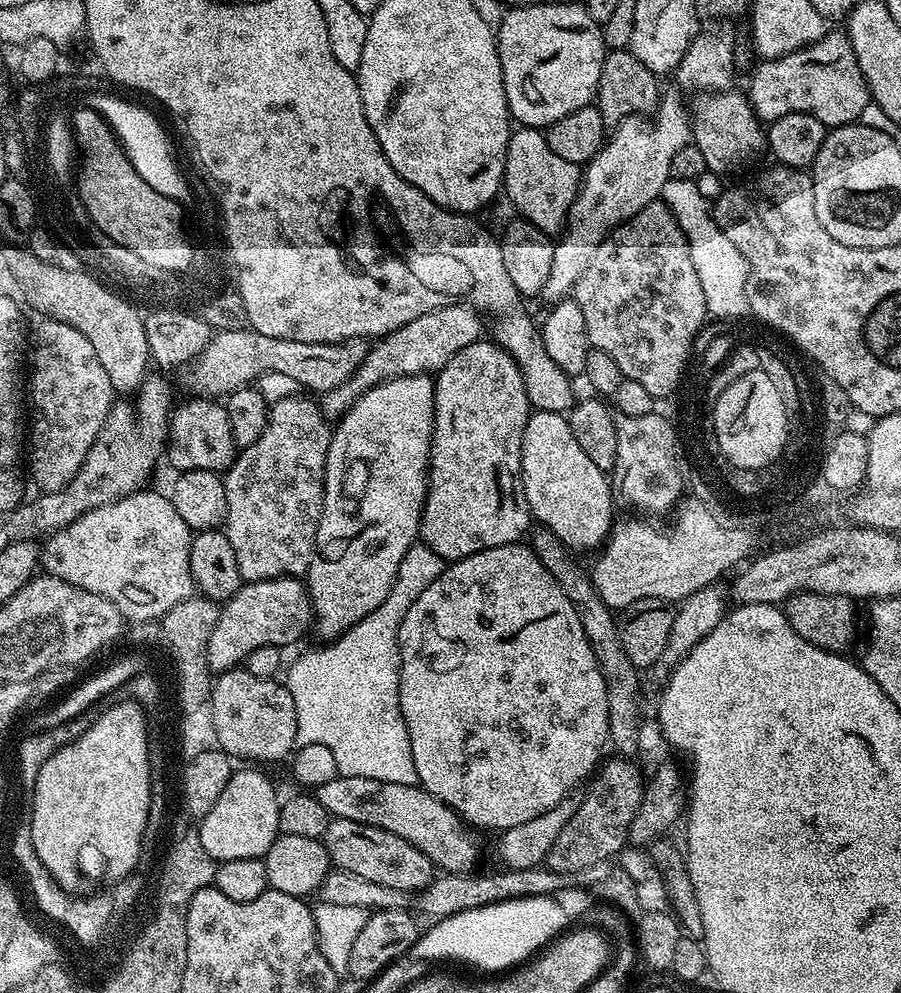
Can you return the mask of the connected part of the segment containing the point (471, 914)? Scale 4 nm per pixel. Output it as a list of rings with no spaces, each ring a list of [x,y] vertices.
[[[566,889],[554,894],[535,896],[534,898],[511,899],[510,902],[492,903],[475,910],[459,911],[458,914],[435,921],[430,930],[425,929],[409,955],[434,964],[436,960],[462,962],[488,974],[496,974],[510,970],[531,959],[538,951],[552,942],[557,936],[577,923],[592,903],[591,895],[583,889]]]

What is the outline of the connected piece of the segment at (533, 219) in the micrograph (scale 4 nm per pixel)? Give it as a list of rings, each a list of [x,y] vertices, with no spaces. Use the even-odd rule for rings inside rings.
[[[520,126],[509,135],[503,191],[508,191],[509,202],[520,211],[517,213],[546,235],[556,238],[565,231],[568,211],[580,192],[581,179],[581,165],[566,162],[566,158],[554,154],[548,145],[547,135],[541,129]]]

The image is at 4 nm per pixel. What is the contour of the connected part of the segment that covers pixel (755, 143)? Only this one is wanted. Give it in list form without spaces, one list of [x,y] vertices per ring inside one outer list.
[[[716,92],[694,110],[693,143],[705,155],[709,172],[727,176],[750,165],[766,146],[763,123],[743,93]]]

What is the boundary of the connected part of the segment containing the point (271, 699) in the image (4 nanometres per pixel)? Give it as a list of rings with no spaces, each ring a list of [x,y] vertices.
[[[237,666],[229,672],[219,673],[212,685],[210,709],[212,708],[211,735],[222,734],[222,750],[234,752],[237,761],[280,760],[291,757],[297,747],[298,714],[294,710],[294,698],[287,683],[279,679],[258,678],[246,667]]]

